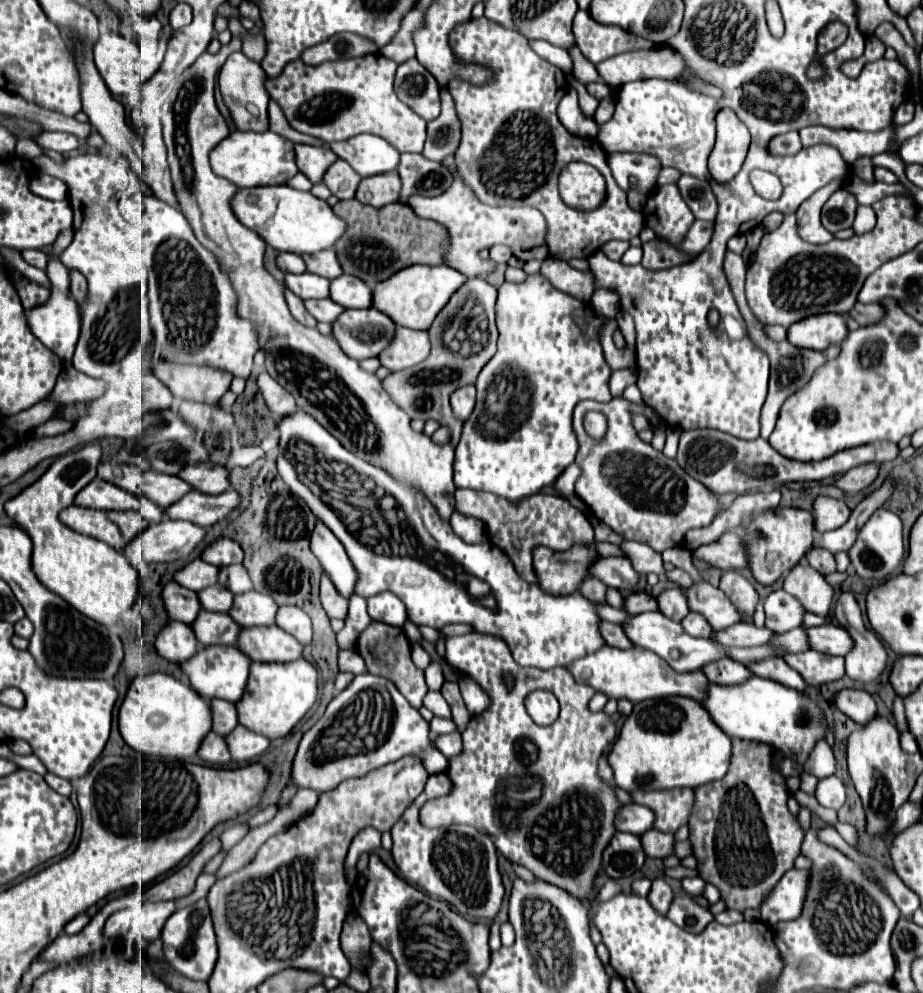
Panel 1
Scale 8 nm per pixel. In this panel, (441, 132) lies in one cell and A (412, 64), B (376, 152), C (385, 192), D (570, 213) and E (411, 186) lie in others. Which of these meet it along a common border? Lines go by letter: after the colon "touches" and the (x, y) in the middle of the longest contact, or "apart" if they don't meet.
A: touches (434, 118)
B: apart
C: apart
D: touches (459, 120)
E: touches (430, 158)

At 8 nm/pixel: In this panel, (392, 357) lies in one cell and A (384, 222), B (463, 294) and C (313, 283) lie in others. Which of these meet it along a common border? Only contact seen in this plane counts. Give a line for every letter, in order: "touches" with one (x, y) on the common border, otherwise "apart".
A: apart
B: touches (422, 360)
C: apart

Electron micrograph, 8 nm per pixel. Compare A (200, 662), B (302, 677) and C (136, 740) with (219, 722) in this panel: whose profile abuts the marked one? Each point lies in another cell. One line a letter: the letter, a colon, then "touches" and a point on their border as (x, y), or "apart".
A: touches (223, 699)
B: touches (237, 713)
C: touches (211, 714)

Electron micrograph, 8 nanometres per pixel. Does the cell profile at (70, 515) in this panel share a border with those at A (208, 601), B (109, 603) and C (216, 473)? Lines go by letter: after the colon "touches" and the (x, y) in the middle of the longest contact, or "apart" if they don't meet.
A: apart
B: touches (83, 533)
C: apart

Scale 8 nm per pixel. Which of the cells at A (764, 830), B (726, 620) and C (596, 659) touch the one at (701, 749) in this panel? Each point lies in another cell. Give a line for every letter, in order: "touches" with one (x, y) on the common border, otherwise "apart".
A: touches (725, 773)
B: apart
C: touches (670, 695)

